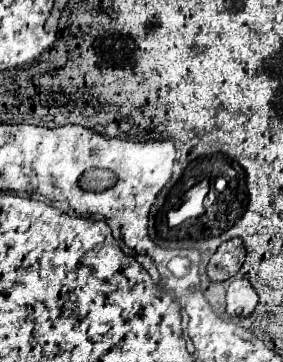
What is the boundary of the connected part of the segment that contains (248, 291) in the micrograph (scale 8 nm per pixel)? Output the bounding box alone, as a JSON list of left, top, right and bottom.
[226,280,258,316]

